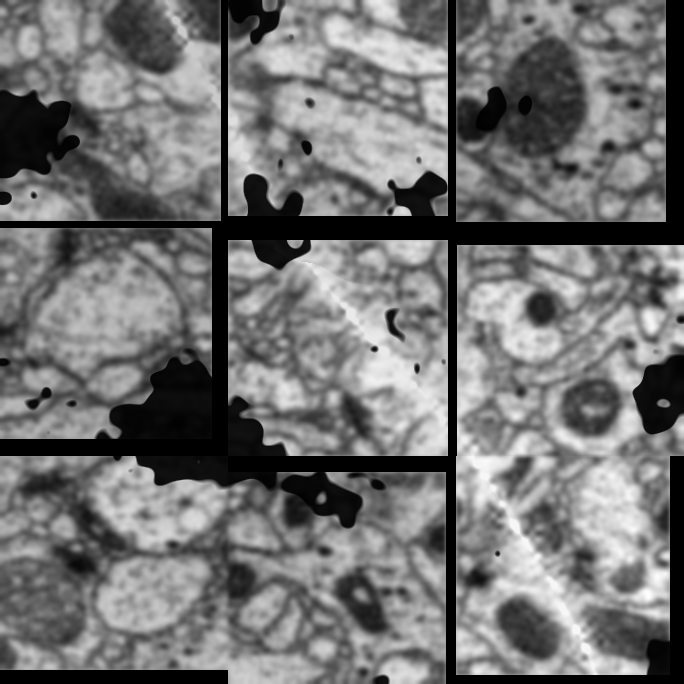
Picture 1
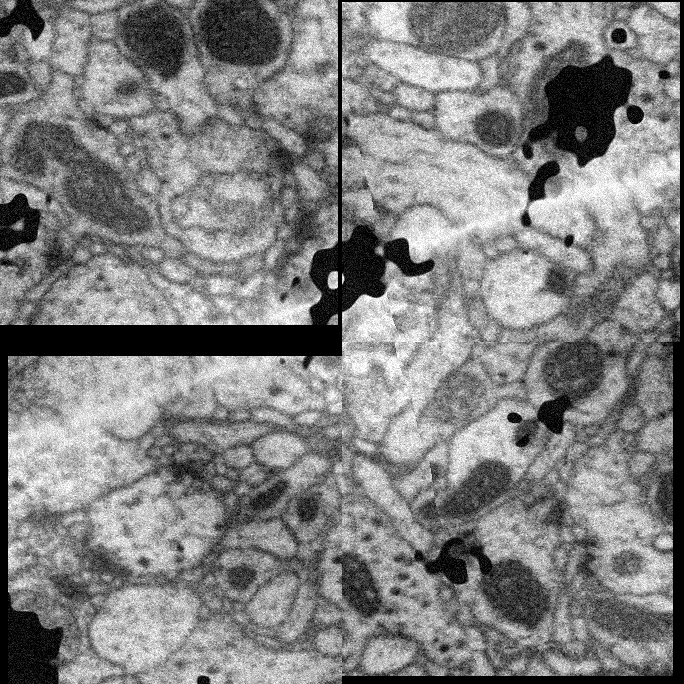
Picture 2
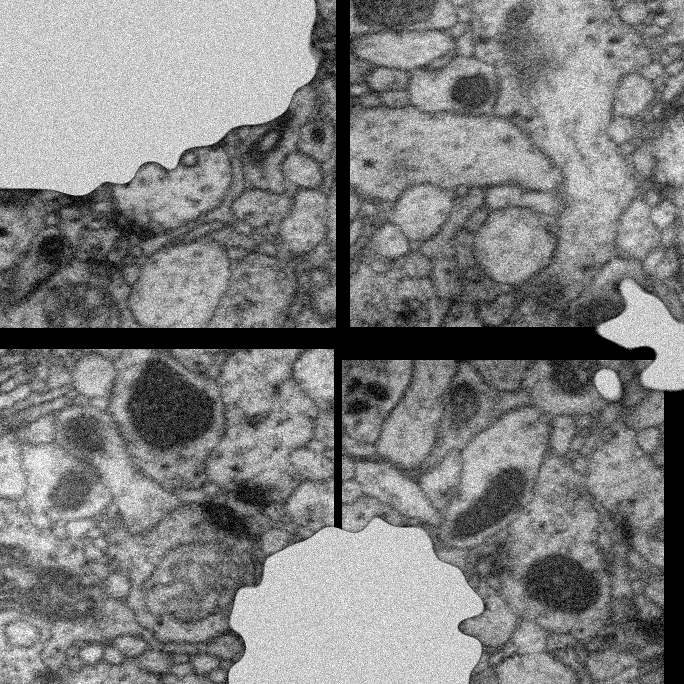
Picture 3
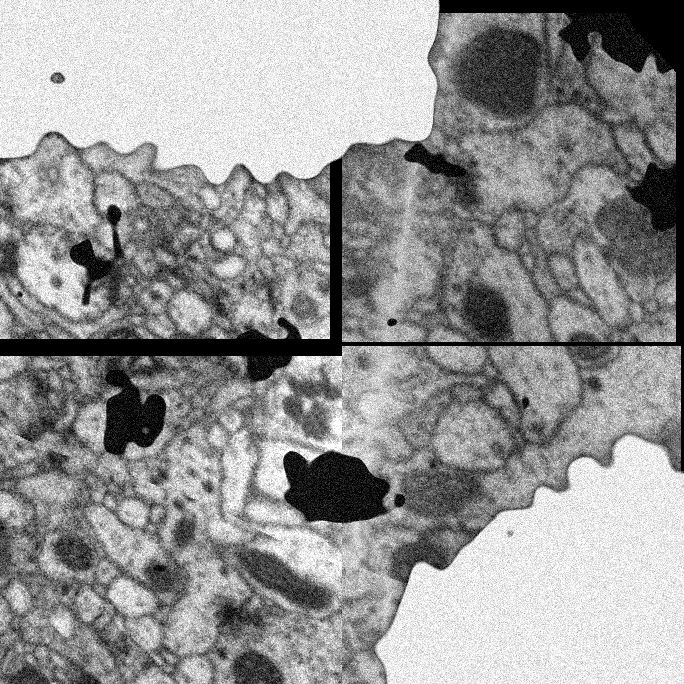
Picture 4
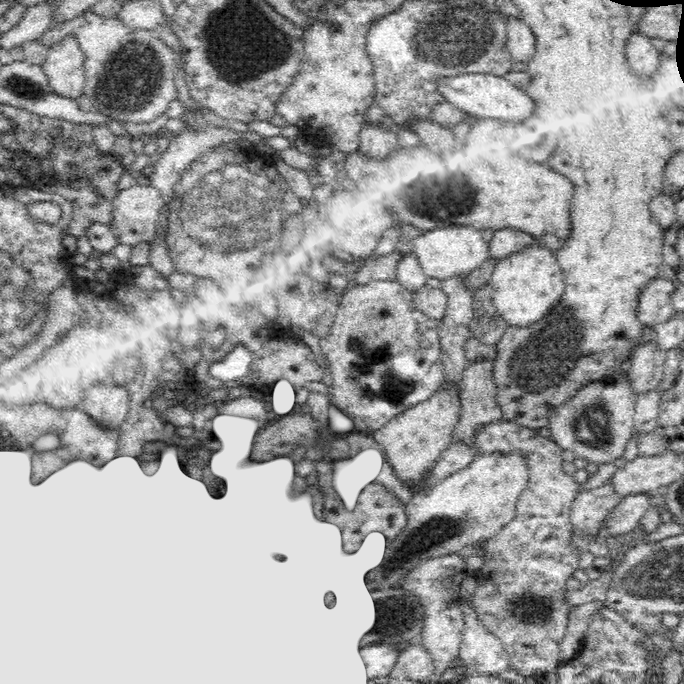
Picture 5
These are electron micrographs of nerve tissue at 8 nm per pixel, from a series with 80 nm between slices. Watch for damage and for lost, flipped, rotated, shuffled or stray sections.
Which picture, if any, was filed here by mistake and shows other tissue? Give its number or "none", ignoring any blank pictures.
none

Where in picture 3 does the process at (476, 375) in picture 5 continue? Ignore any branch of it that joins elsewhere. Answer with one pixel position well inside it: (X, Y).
(470, 405)

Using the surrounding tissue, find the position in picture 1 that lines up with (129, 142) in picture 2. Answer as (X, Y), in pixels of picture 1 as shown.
(121, 138)

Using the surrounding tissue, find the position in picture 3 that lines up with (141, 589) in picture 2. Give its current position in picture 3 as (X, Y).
(173, 250)

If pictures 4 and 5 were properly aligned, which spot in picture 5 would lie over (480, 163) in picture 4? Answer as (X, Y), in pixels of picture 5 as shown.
(302, 111)

